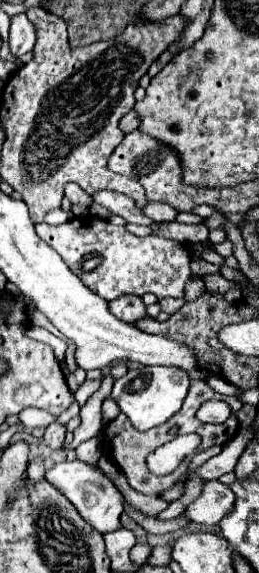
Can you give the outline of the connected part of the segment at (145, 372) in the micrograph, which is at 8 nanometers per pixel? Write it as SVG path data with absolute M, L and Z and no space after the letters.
M143 366L129 370L125 376L115 380L111 398L117 402L121 412L125 412L137 430L149 430L167 422L175 412L181 410L183 400L189 392L189 376L179 368L169 366Z

